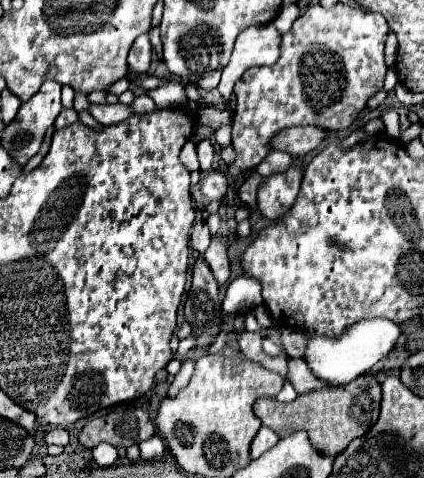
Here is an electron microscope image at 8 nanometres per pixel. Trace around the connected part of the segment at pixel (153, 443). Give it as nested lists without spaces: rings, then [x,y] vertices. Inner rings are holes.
[[[153,436],[151,440],[145,440],[139,444],[139,450],[141,450],[141,458],[143,460],[153,460],[153,458],[159,458],[165,450],[165,444],[159,436]]]

